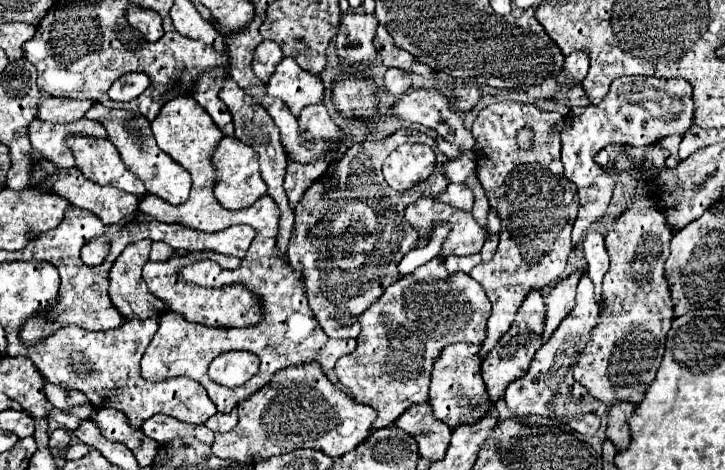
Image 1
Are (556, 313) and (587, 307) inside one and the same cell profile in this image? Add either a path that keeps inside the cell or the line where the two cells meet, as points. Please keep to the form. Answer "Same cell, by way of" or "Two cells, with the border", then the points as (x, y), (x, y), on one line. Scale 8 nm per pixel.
Two cells, with the border (553, 334), (563, 322), (563, 319), (575, 308), (576, 290), (581, 277), (585, 273)

